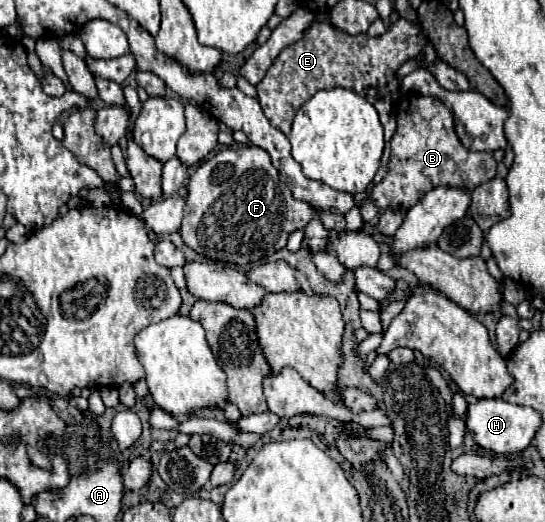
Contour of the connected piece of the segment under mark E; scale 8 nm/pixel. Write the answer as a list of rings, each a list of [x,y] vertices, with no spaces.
[[[405,19],[393,23],[391,29],[381,37],[369,37],[367,33],[349,35],[341,29],[331,27],[329,23],[313,21],[299,41],[279,53],[263,81],[257,85],[257,95],[263,113],[273,127],[289,135],[295,111],[311,95],[315,95],[315,91],[345,87],[363,93],[371,87],[385,87],[391,79],[395,79],[397,69],[405,61],[417,57],[423,51],[423,43],[425,37],[421,27]]]

